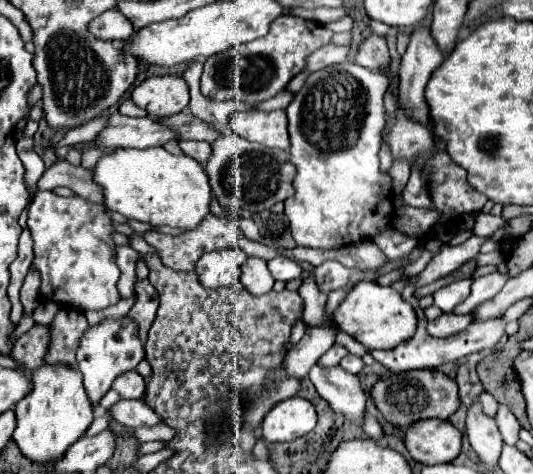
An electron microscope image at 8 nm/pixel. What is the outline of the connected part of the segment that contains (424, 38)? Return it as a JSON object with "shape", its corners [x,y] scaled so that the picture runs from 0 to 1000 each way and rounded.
{"shape":[[[790,55],[771,68],[764,110],[752,122],[752,211],[764,228],[779,228],[779,245],[801,262],[801,219],[794,219],[794,194],[809,152],[835,127],[835,114],[809,76],[809,63]]]}

